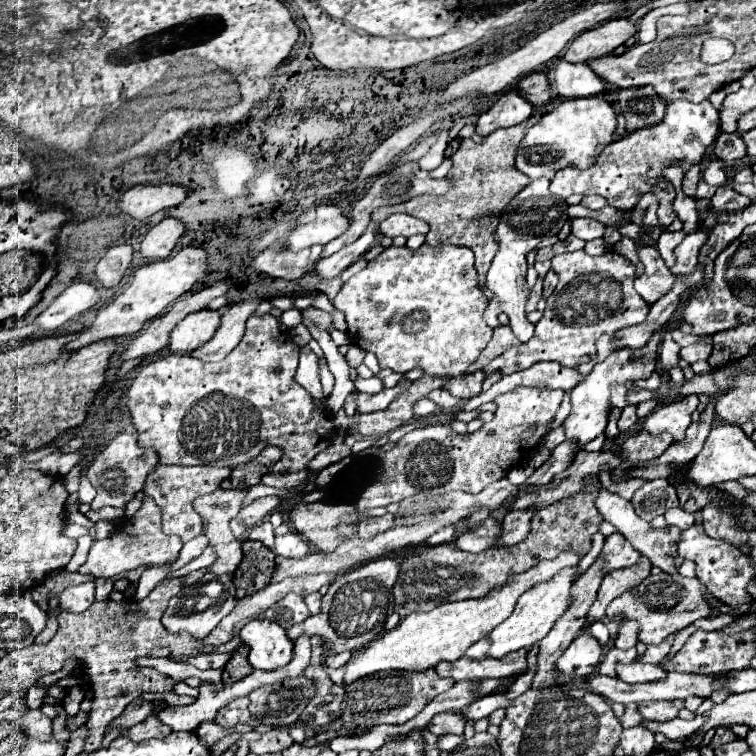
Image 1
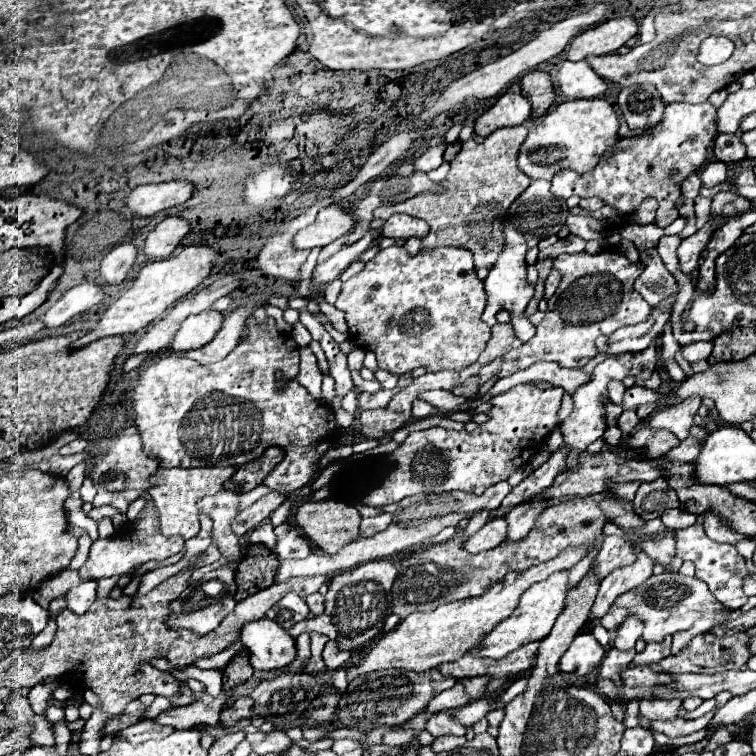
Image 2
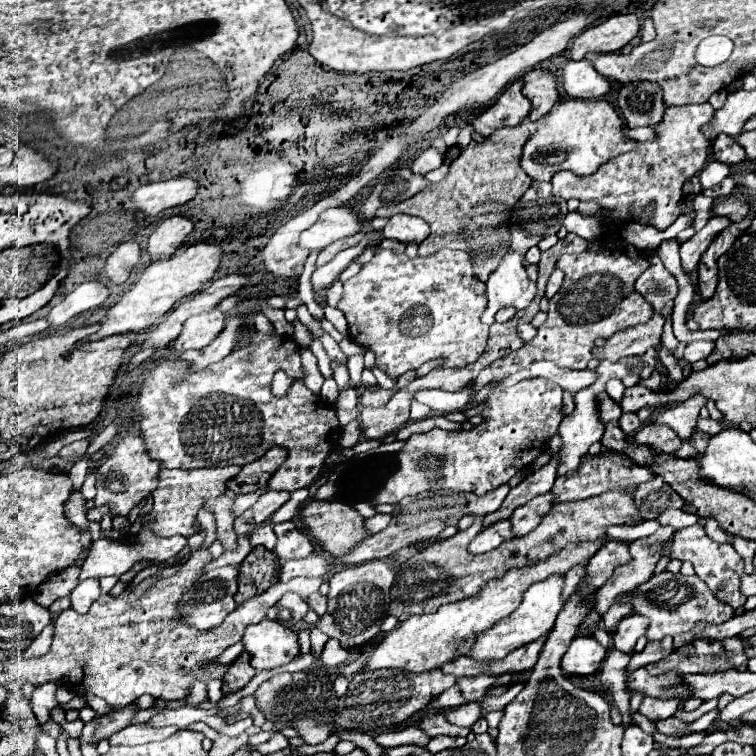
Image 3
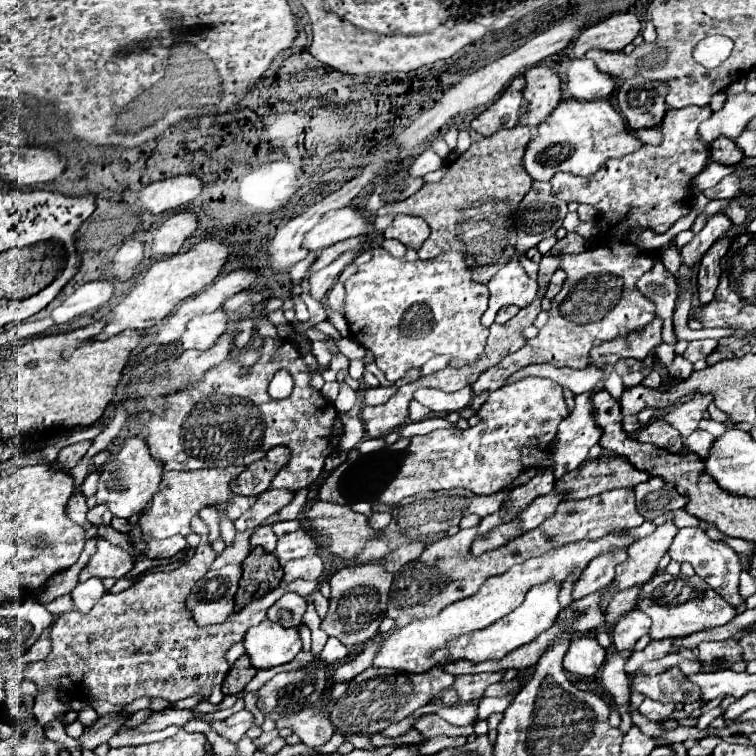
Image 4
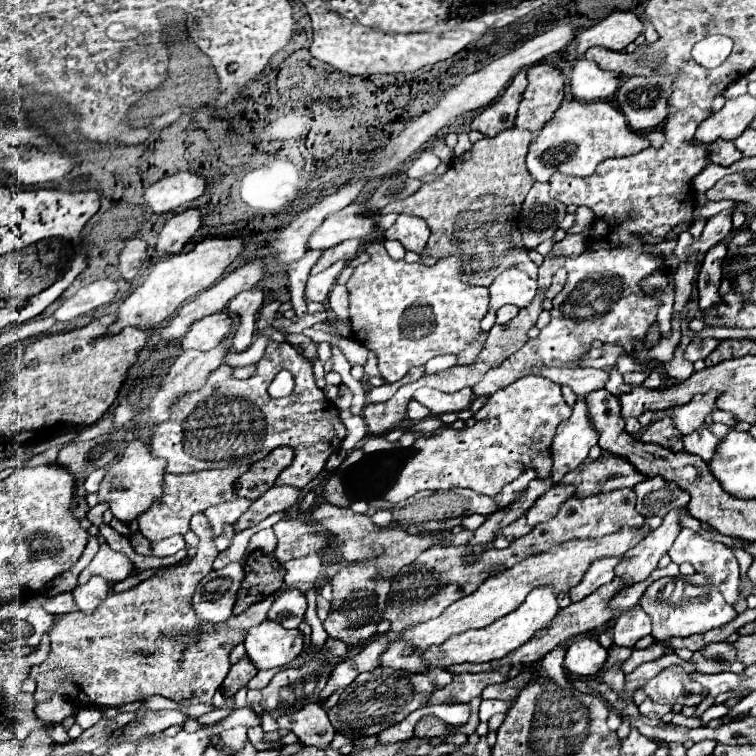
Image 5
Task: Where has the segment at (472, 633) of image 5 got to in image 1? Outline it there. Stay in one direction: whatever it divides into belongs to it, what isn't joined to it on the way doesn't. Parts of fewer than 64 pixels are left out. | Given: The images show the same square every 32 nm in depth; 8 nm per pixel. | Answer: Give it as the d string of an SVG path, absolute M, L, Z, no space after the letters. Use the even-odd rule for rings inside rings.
M564 568L560 570L558 574L554 574L550 580L546 582L540 582L536 586L532 586L528 592L524 592L514 608L514 612L502 622L498 624L492 632L490 632L490 650L488 650L488 656L490 658L502 658L506 656L508 652L514 652L514 650L520 650L528 644L534 644L534 642L540 642L548 632L550 628L554 626L554 622L566 612L566 608L570 606L570 586L572 586L572 574L574 574L574 568Z

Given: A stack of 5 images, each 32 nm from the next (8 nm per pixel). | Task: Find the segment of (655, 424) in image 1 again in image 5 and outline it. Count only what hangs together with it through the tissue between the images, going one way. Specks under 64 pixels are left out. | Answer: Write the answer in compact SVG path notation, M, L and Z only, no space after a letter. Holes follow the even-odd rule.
M706 392L706 394L696 394L692 398L692 402L674 408L672 418L674 418L674 426L682 432L682 434L690 434L694 430L698 430L704 420L716 410L716 400L720 398L720 392Z

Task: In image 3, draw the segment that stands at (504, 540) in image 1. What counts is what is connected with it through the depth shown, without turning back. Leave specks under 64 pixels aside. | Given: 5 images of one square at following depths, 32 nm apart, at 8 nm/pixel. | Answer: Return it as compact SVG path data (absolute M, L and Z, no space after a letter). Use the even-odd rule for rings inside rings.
M552 492L548 494L542 494L542 496L536 496L534 500L530 500L528 504L516 508L516 512L512 514L510 522L512 522L512 530L514 530L514 536L524 536L528 534L530 530L536 528L536 524L540 524L540 520L544 518L544 514L548 514L552 510L556 502L556 496Z

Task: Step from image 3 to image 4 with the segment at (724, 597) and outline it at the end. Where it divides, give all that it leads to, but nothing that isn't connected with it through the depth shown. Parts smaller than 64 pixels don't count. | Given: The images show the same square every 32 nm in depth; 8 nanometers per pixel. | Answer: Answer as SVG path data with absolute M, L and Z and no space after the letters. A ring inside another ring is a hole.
M682 528L676 534L676 538L674 538L668 554L678 564L690 562L694 566L696 574L702 576L730 606L738 606L742 602L742 596L738 592L740 560L738 560L738 554L730 546L726 546L724 542L716 542L716 540L708 538L702 528Z

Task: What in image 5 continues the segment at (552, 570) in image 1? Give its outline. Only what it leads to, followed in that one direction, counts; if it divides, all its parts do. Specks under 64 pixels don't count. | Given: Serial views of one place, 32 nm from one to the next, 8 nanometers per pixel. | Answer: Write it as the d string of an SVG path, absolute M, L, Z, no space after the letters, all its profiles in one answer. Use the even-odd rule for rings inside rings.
M634 526L634 528L620 528L608 536L602 538L584 538L584 540L572 540L572 542L564 542L556 548L550 548L548 552L542 552L540 556L530 556L522 562L518 562L516 566L500 572L494 578L484 580L476 592L472 592L470 596L464 596L462 600L456 600L454 604L450 604L438 618L414 624L410 628L406 628L404 632L400 632L392 642L390 648L382 654L382 664L396 668L396 670L408 670L408 672L420 672L426 668L424 660L422 660L422 652L432 646L432 644L442 644L444 640L448 640L454 634L462 634L466 630L472 628L484 628L488 624L492 624L492 620L498 620L500 616L506 616L508 612L516 610L524 598L528 596L528 592L532 592L532 588L542 586L542 584L552 584L552 588L556 588L556 594L560 592L568 592L572 590L576 584L580 584L584 572L588 570L588 564L592 564L592 560L600 560L604 556L620 556L624 554L628 548L634 548L638 544L638 540L644 540L644 536L648 536L646 532L642 532L642 528ZM414 644L418 650L410 656L402 656L404 646Z

